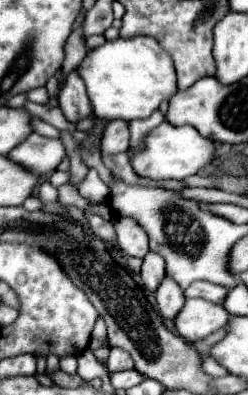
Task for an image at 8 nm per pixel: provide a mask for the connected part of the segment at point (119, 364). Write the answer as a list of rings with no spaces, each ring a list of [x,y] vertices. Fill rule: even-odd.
[[[111,348],[111,354],[107,358],[107,370],[129,370],[133,368],[133,360],[129,358],[129,354],[125,354],[125,350],[121,348]]]

